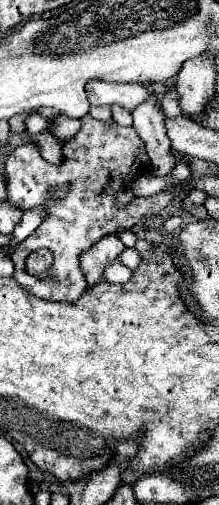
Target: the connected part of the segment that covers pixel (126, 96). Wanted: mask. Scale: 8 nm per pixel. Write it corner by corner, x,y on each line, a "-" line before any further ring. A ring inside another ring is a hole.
89,82
87,98
91,106
113,106
119,104
133,112
141,102
151,98
151,92
141,84
117,84
117,82

